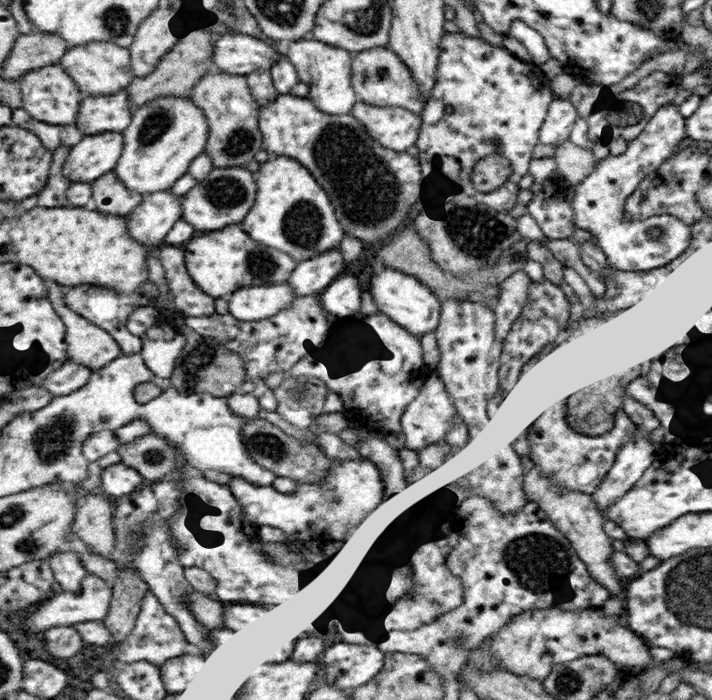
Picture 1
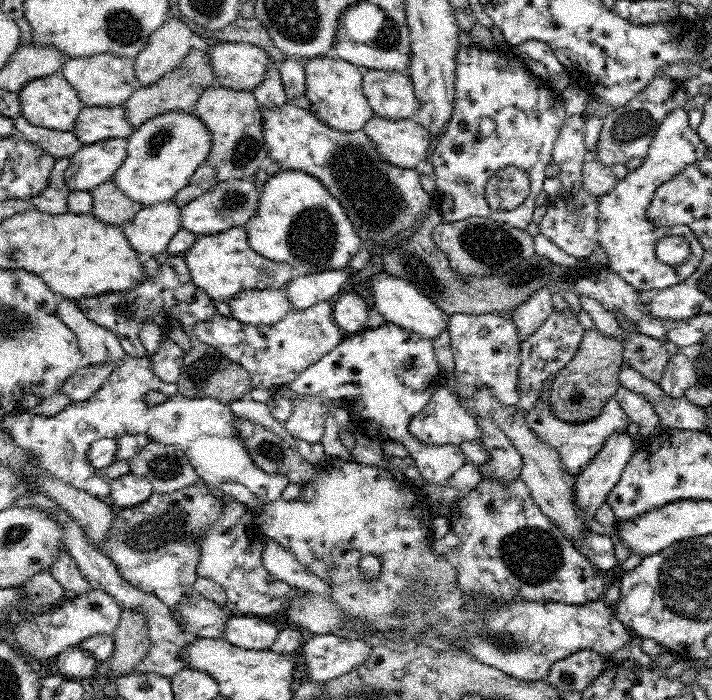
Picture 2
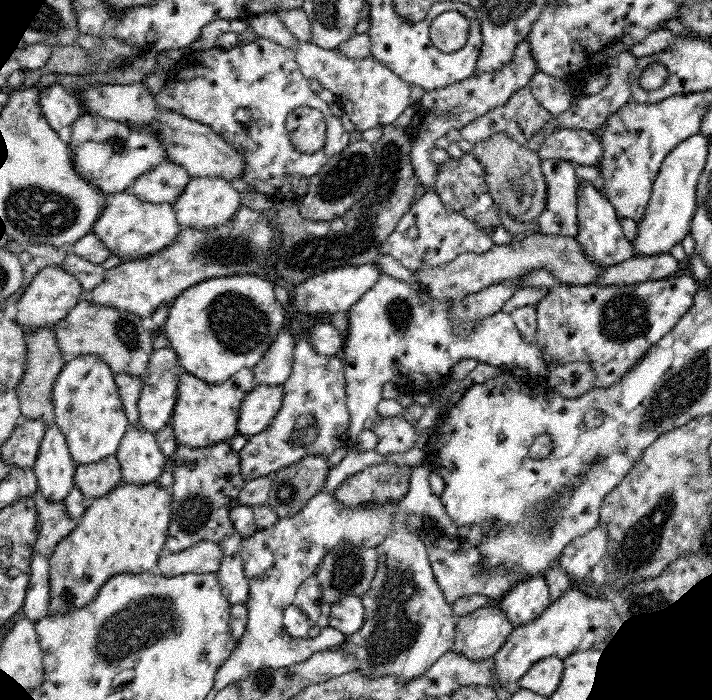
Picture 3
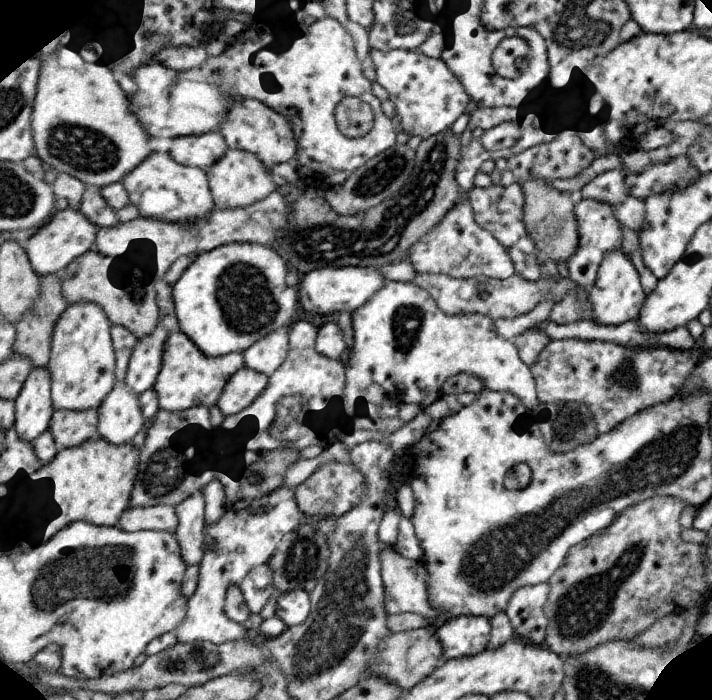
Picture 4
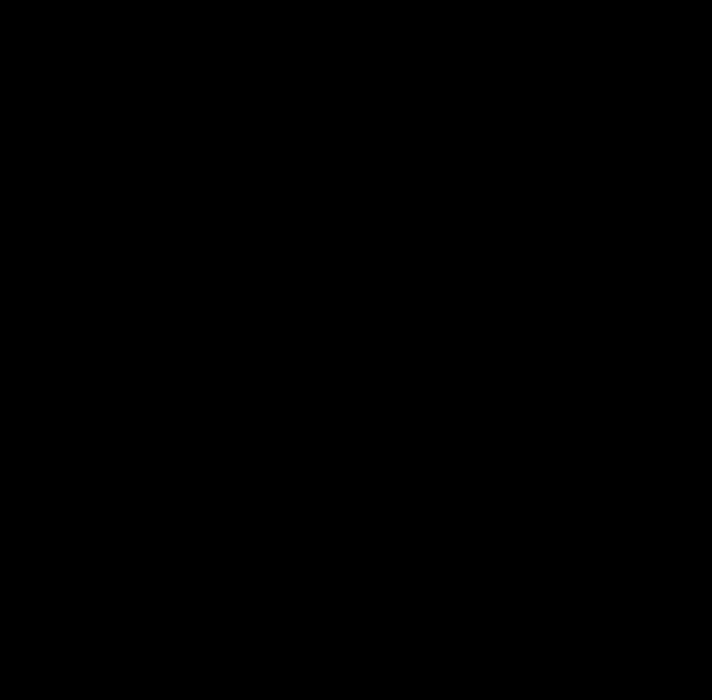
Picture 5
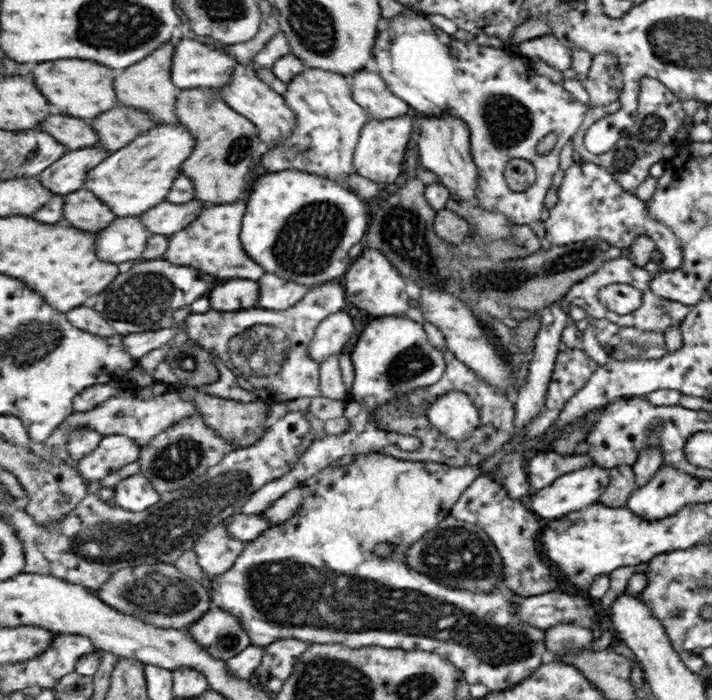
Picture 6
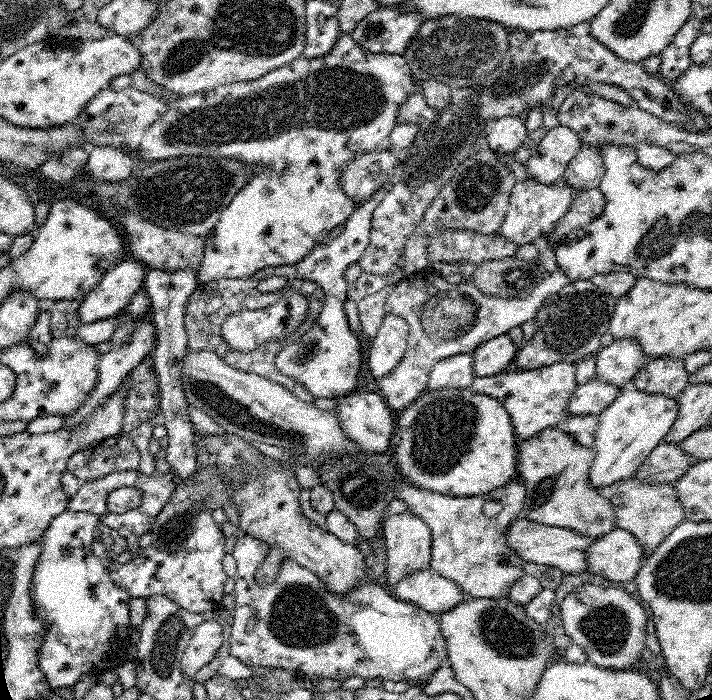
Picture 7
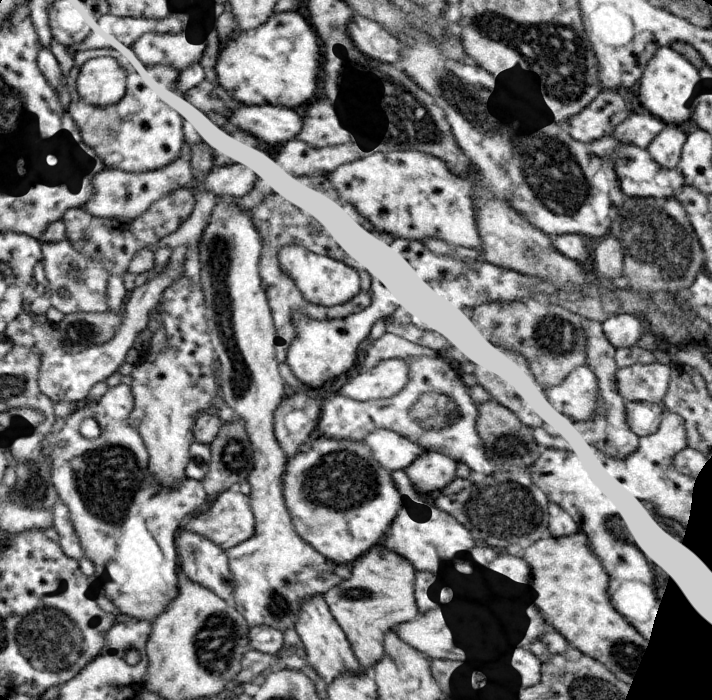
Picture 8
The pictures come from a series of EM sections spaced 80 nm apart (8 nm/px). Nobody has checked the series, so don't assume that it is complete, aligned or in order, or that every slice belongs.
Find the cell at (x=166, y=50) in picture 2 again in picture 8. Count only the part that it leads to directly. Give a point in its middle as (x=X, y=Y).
(x=405, y=687)

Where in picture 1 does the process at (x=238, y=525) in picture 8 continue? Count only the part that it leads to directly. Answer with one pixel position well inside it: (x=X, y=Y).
(x=395, y=128)

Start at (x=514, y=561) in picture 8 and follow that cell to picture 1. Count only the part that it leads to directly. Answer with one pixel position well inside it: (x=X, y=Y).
(x=159, y=214)

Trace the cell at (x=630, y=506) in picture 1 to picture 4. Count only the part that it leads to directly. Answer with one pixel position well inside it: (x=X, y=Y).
(x=672, y=221)

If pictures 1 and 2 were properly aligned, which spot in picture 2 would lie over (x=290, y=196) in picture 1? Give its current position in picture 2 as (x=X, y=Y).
(x=299, y=207)

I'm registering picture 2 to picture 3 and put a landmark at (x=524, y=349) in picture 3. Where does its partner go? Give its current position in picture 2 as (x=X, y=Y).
(x=451, y=489)

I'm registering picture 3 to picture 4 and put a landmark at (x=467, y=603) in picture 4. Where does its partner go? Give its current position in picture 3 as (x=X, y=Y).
(x=517, y=574)

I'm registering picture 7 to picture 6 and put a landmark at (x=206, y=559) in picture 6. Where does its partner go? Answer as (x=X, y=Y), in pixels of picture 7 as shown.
(x=419, y=101)

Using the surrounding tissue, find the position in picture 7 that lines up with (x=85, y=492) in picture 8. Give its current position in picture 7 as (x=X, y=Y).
(x=298, y=643)

